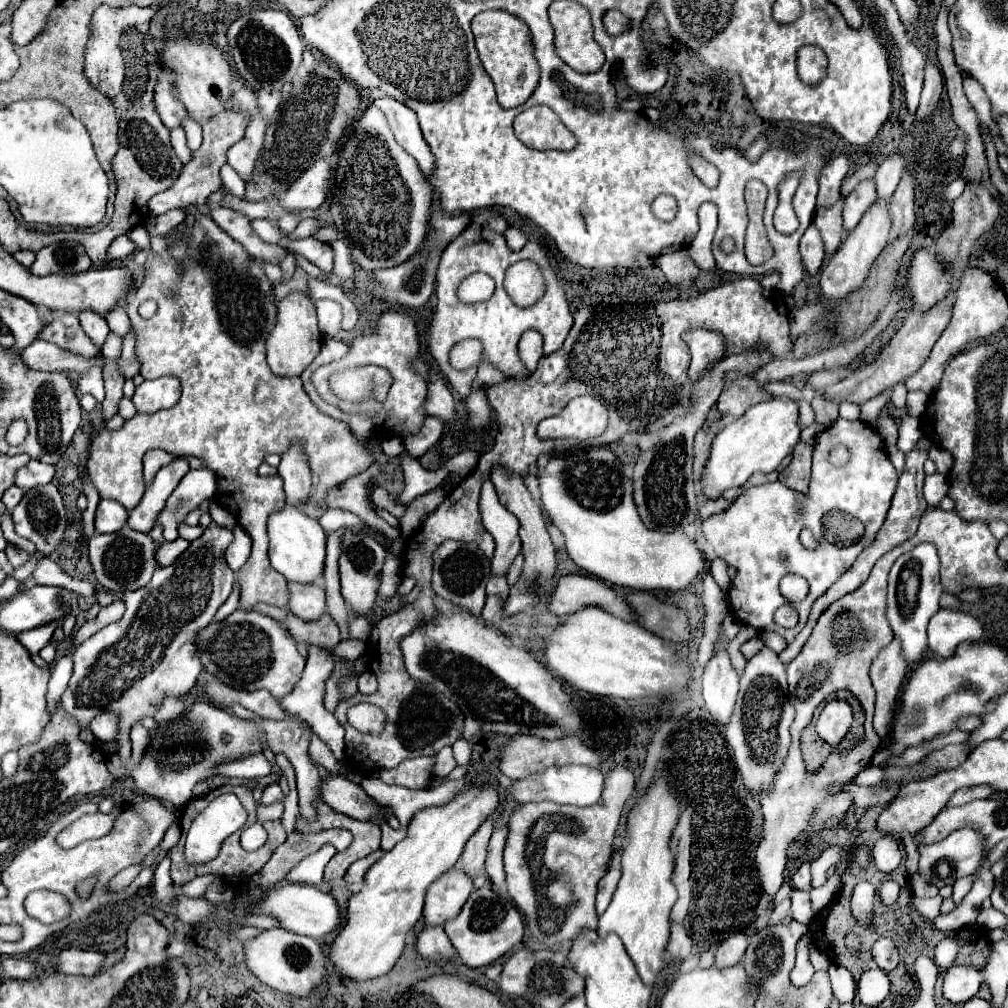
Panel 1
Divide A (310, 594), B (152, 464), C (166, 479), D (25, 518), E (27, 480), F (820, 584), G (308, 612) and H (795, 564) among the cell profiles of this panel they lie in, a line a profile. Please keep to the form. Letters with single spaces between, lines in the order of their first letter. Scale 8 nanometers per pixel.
A G
B
C
D
E
F H

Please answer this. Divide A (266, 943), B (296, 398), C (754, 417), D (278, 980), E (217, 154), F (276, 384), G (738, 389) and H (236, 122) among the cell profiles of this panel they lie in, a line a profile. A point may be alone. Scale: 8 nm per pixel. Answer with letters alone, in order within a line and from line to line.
A D
B F
C
E H
G

